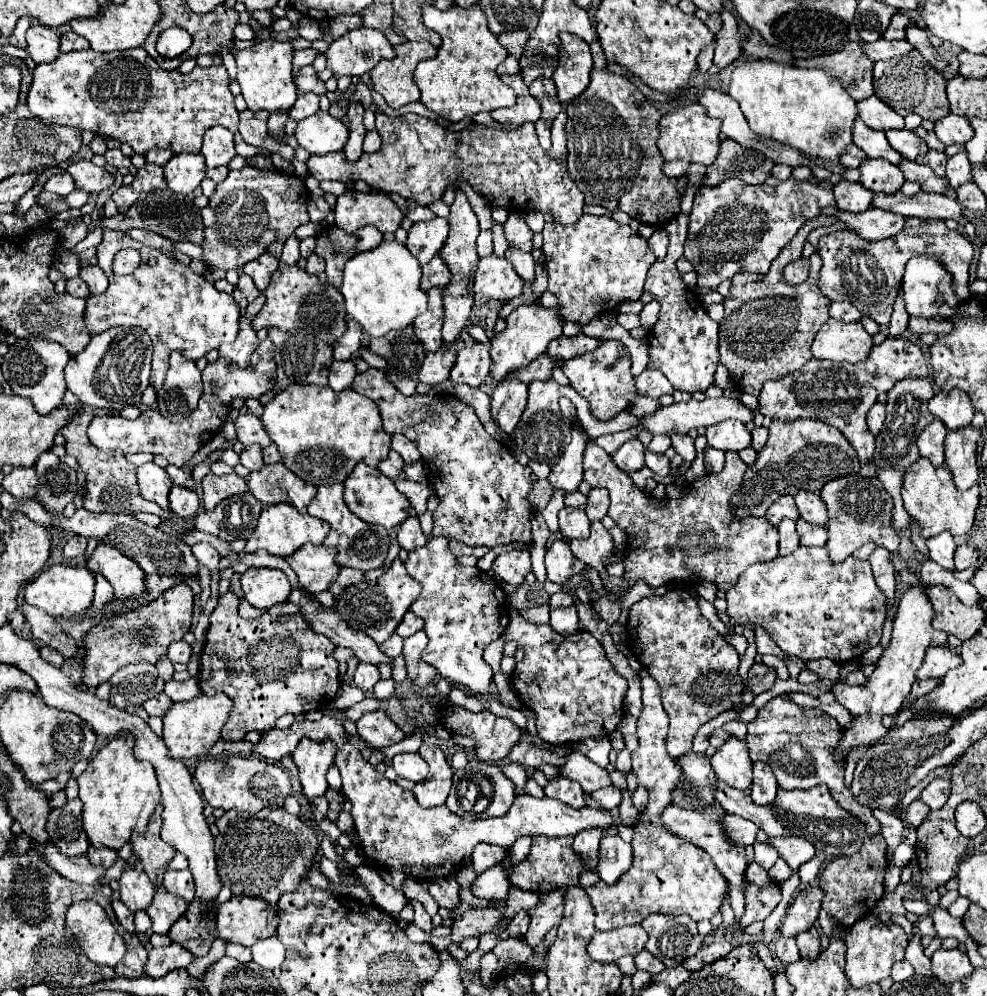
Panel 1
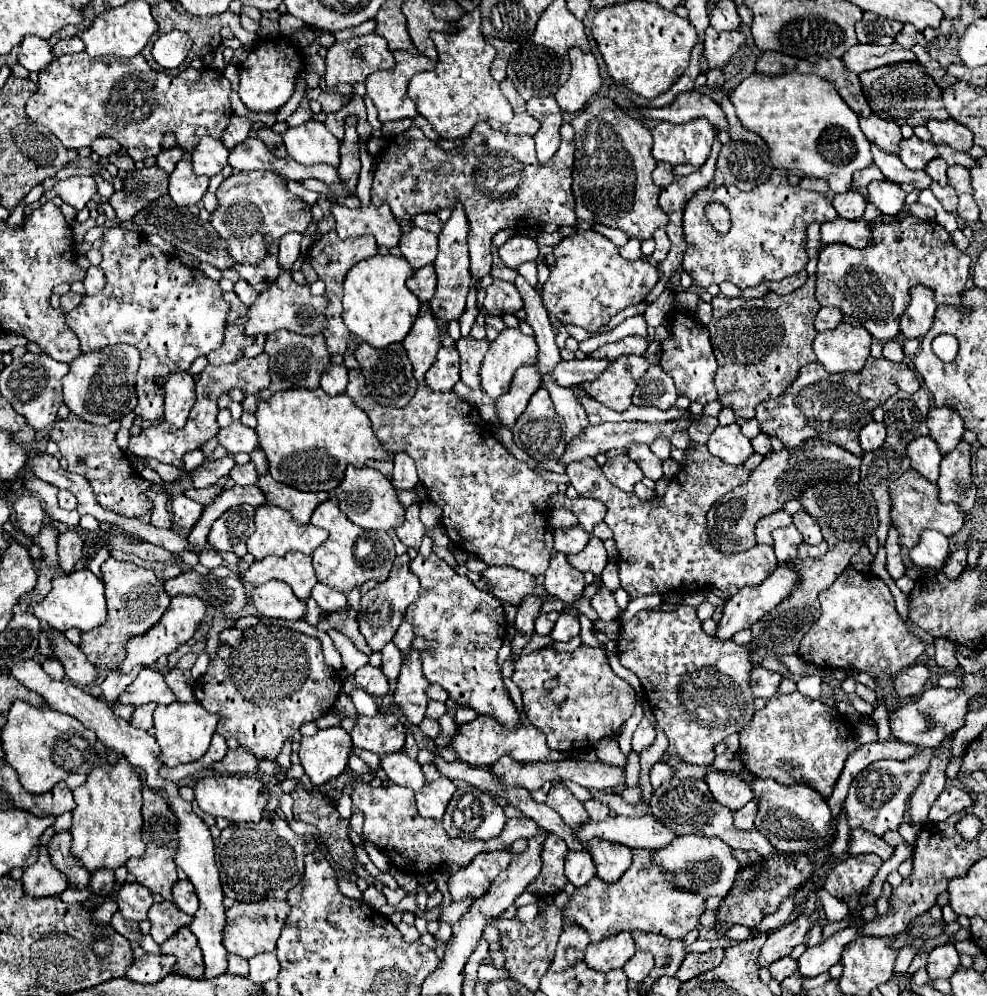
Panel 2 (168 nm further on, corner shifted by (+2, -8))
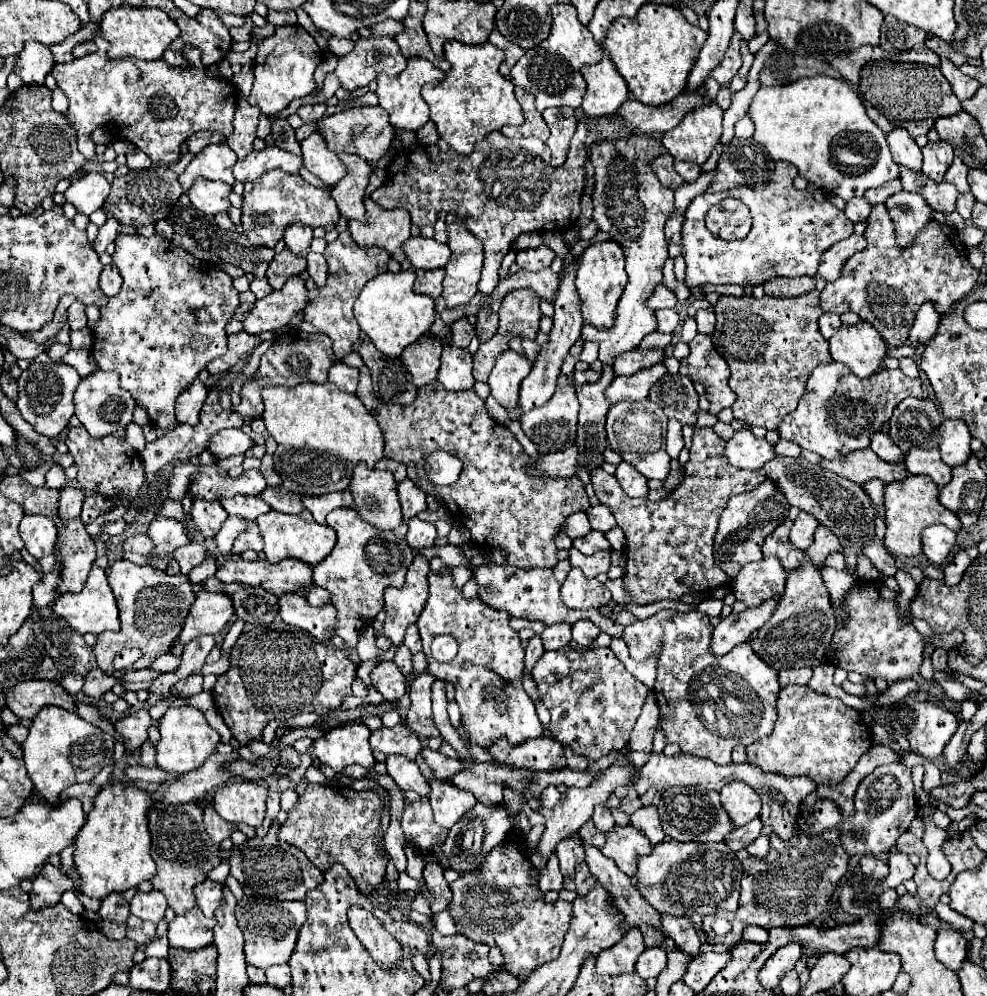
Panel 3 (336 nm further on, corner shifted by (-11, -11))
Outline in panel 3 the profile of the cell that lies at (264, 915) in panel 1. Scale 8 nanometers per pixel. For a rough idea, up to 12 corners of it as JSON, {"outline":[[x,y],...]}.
{"outline":[[246,895],[236,905],[246,961],[290,961],[306,903]]}

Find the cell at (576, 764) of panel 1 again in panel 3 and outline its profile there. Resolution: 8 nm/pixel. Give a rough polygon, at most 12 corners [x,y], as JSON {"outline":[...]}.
{"outline":[[646,805],[632,813],[650,843],[664,841],[658,809]]}

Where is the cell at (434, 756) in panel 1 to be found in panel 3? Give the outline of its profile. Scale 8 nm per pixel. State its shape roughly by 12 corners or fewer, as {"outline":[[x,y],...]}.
{"outline":[[436,779],[428,799],[450,829],[476,805],[472,793]]}

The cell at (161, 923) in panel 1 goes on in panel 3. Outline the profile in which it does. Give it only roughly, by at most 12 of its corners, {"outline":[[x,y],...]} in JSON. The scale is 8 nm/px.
{"outline":[[198,907],[168,923],[170,947],[212,945],[216,919]]}

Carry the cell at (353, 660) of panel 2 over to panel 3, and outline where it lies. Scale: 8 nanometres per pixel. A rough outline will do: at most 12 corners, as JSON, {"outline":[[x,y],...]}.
{"outline":[[336,509],[334,551],[312,569],[350,649],[400,587],[406,539]]}

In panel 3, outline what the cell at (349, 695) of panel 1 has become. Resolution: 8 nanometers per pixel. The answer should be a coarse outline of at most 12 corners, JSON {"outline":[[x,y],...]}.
{"outline":[[406,725],[372,731],[370,747],[416,759],[422,743]]}

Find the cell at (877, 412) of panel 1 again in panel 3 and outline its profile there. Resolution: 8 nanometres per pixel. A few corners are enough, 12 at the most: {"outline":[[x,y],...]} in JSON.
{"outline":[[874,433],[870,449],[886,463],[904,457],[888,433]]}

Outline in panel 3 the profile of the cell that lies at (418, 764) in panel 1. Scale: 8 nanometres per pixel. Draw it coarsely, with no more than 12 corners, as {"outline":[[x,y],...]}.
{"outline":[[402,755],[386,757],[400,791],[430,793],[418,765]]}

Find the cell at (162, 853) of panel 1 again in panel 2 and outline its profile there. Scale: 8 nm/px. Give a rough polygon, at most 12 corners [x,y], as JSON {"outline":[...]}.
{"outline":[[143,784],[141,858],[129,872],[171,900],[177,820]]}

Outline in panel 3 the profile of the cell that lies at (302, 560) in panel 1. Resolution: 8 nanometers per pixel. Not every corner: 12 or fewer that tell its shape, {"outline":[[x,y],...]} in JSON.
{"outline":[[222,559],[222,583],[304,595],[312,565],[296,559]]}

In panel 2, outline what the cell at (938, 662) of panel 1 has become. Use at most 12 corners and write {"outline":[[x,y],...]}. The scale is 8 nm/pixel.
{"outline":[[917,662],[893,680],[897,696],[917,696],[931,680]]}

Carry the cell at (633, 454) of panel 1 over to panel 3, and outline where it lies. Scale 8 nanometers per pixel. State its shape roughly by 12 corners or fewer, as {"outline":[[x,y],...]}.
{"outline":[[620,463],[614,477],[628,497],[646,497],[646,477]]}

